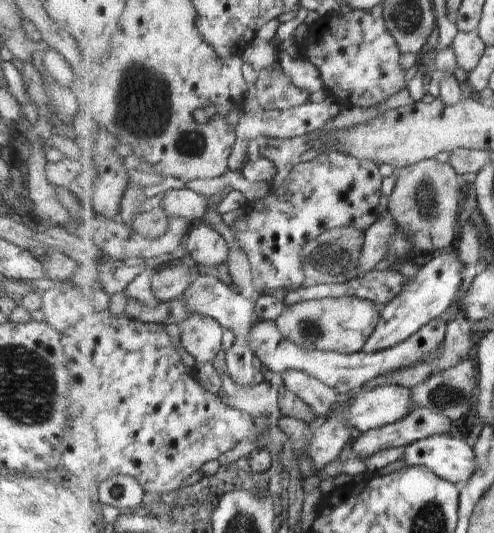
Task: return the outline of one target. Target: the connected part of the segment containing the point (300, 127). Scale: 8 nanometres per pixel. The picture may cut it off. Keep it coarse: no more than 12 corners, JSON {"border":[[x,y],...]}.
{"border":[[336,96],[299,108],[244,113],[229,170],[244,170],[248,142],[322,131],[342,111]]}

